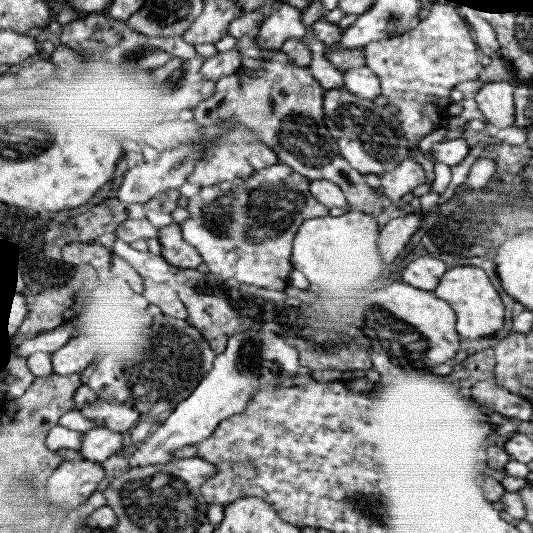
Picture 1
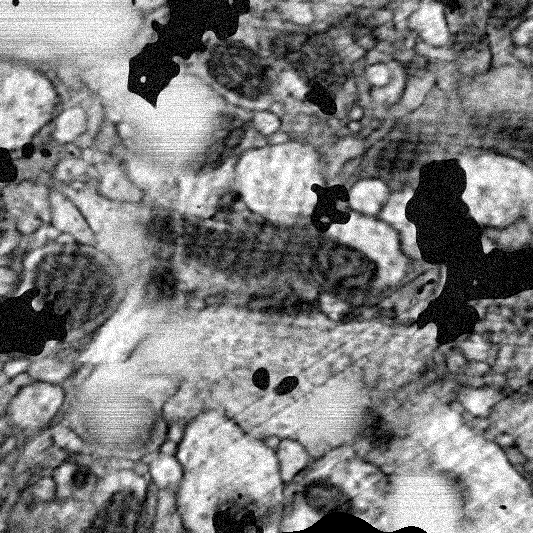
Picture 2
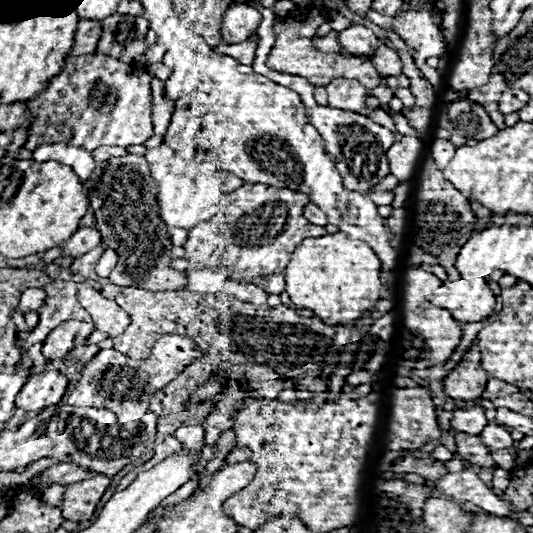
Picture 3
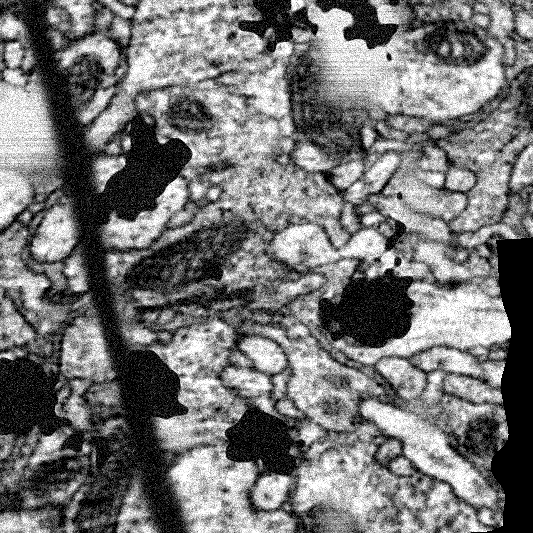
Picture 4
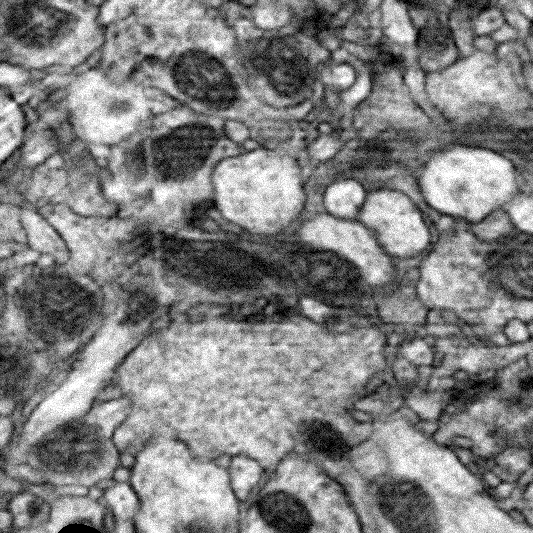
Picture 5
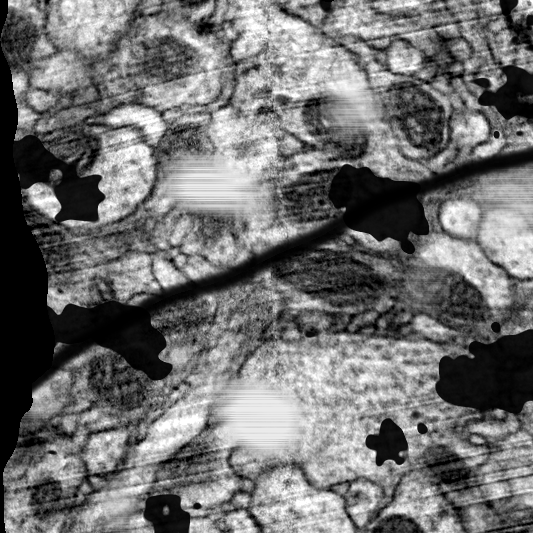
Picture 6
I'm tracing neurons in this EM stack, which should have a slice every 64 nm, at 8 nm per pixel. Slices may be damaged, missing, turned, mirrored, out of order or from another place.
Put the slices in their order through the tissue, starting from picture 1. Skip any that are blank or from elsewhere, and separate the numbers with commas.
1, 2, 5, 6, 3, 4

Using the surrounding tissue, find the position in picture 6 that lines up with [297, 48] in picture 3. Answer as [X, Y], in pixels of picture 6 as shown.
[363, 9]

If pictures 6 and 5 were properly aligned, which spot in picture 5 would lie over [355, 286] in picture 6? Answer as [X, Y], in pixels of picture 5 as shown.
[243, 276]

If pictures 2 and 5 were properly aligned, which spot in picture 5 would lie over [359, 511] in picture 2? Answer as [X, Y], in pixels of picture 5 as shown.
[315, 522]

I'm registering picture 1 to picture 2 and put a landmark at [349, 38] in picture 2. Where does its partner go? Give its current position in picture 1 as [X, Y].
[417, 115]

